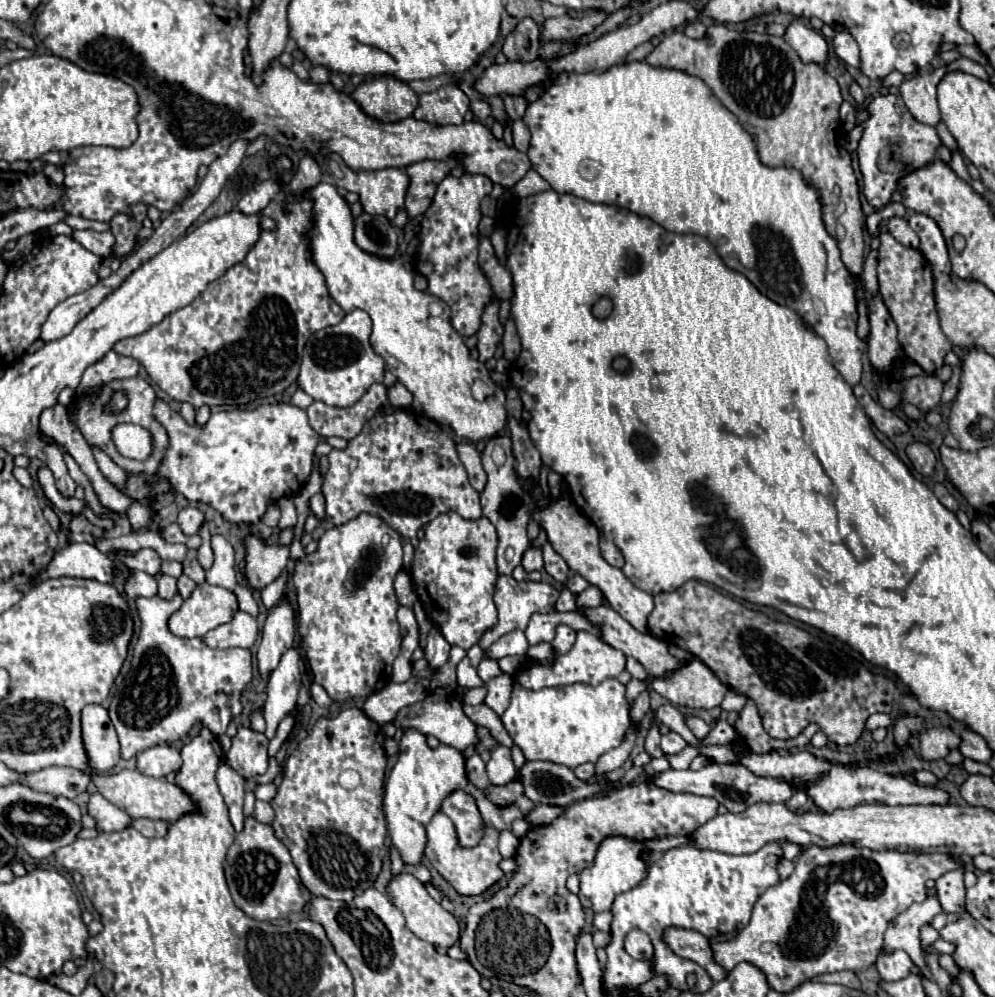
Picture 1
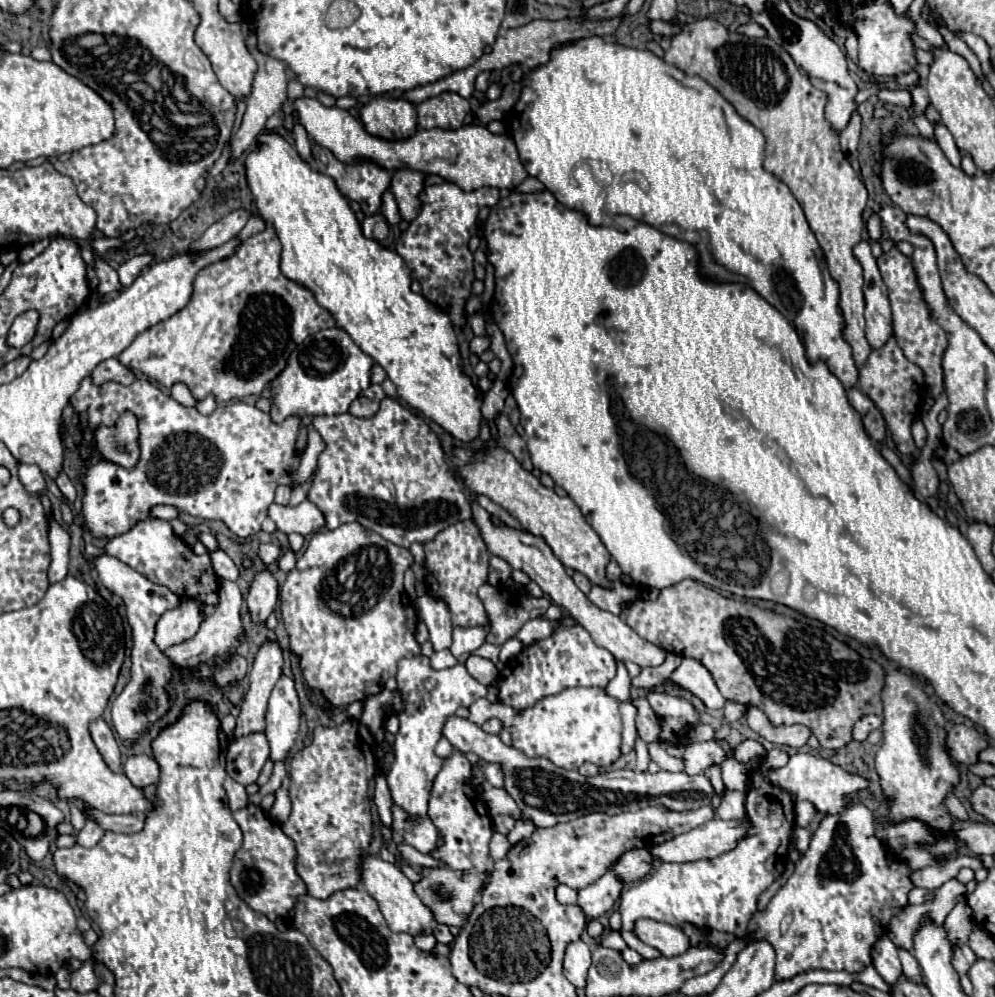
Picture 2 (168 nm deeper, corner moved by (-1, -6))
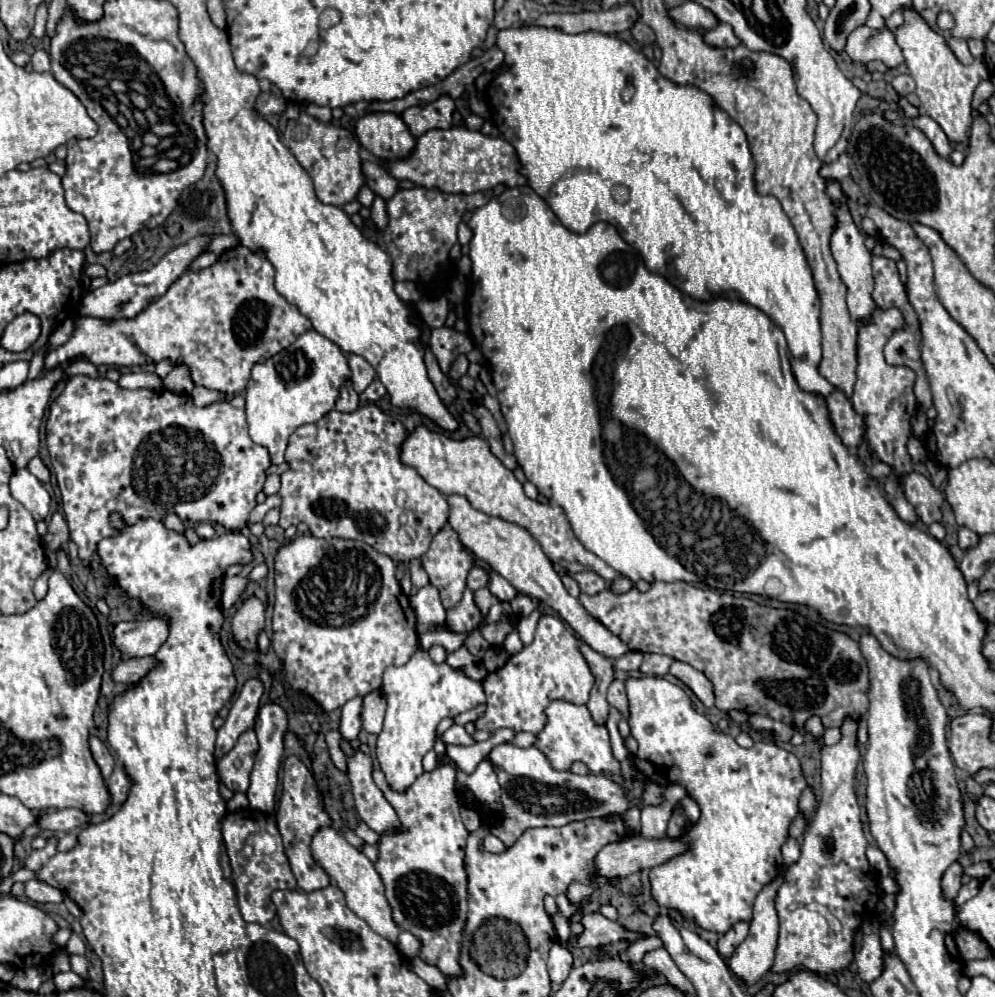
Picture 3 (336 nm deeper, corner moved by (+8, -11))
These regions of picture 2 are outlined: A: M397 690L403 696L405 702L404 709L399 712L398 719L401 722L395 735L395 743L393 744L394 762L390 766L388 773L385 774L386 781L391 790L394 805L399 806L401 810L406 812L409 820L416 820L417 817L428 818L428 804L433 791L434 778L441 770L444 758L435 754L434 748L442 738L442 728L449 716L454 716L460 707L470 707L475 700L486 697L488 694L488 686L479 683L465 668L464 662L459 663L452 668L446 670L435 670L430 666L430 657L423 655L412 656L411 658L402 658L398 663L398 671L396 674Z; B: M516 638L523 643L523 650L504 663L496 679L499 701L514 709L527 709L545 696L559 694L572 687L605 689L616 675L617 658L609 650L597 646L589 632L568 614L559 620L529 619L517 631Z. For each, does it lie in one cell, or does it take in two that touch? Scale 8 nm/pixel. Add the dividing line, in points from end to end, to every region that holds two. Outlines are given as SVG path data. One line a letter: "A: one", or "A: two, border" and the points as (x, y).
A: one
B: two, border (576, 625), (570, 627), (560, 626), (547, 637), (524, 647)

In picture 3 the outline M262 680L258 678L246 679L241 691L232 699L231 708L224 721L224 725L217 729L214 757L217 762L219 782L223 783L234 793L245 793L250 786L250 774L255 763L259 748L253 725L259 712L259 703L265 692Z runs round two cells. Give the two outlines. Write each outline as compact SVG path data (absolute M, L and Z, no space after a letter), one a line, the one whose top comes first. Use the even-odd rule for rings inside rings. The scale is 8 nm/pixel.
M246 679L240 693L232 699L228 717L226 717L224 725L217 729L215 762L220 762L220 759L233 749L244 731L253 728L259 712L260 699L265 692L264 689L261 679Z
M254 728L247 729L220 762L217 762L219 782L234 793L245 793L250 786L250 774L259 744Z

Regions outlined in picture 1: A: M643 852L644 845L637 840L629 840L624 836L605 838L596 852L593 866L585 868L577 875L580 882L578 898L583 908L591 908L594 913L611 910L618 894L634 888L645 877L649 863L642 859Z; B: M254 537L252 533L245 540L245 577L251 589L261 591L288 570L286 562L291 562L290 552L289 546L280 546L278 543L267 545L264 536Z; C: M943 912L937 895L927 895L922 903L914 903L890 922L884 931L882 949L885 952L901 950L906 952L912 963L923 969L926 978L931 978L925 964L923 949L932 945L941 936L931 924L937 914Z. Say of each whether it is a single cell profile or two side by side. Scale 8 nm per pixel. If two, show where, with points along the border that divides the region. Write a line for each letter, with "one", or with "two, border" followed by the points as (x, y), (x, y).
A: one
B: one
C: two, border (930, 925), (925, 925), (920, 931), (920, 944), (923, 948)

